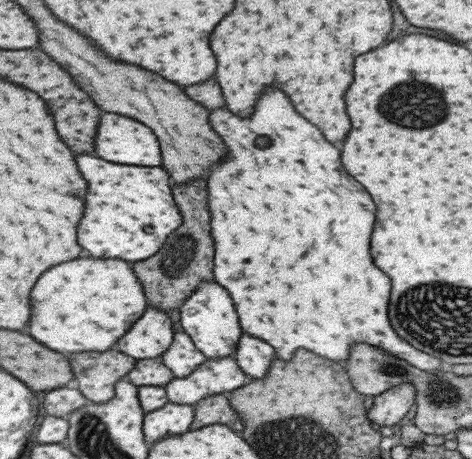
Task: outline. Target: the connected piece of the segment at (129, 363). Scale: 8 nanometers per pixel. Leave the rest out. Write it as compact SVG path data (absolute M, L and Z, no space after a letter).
M114 348L106 352L72 352L65 354L70 363L74 378L78 380L79 391L91 402L96 404L106 404L114 398L114 384L118 380L123 380L126 374L136 366L137 360L122 354Z

